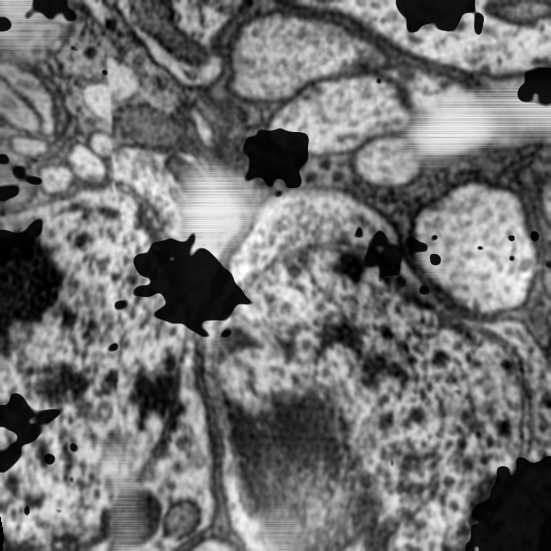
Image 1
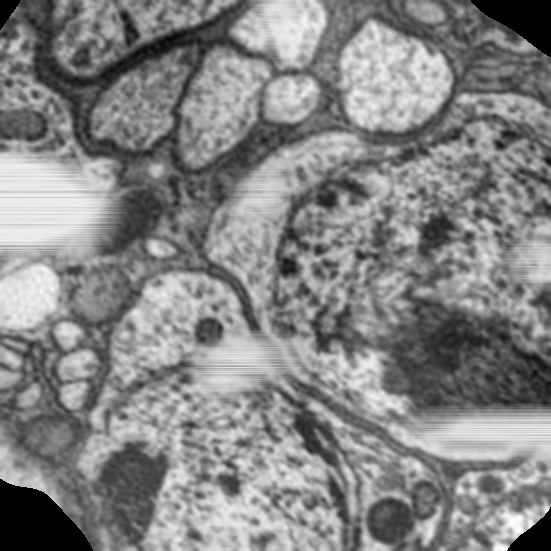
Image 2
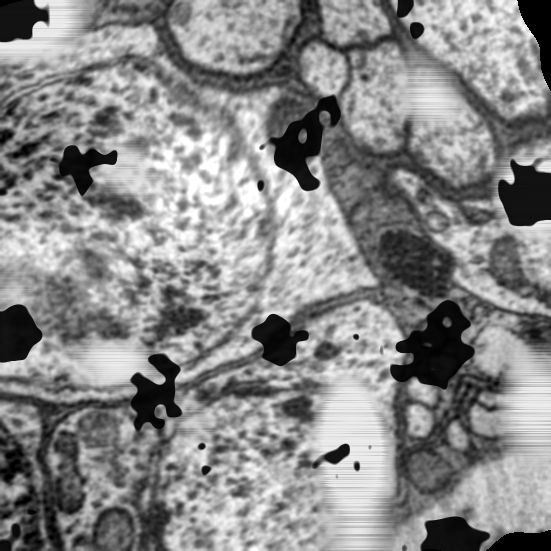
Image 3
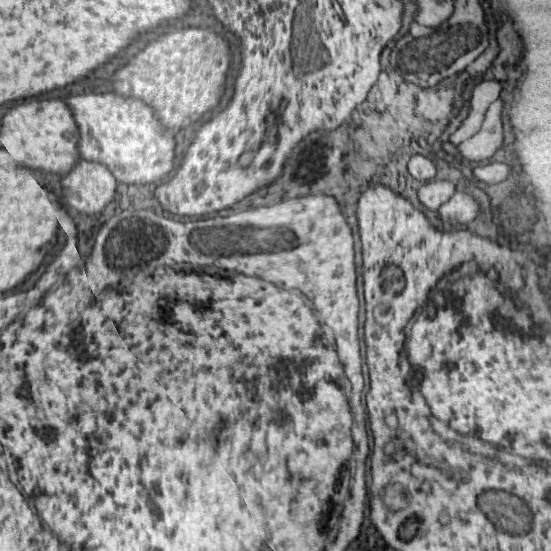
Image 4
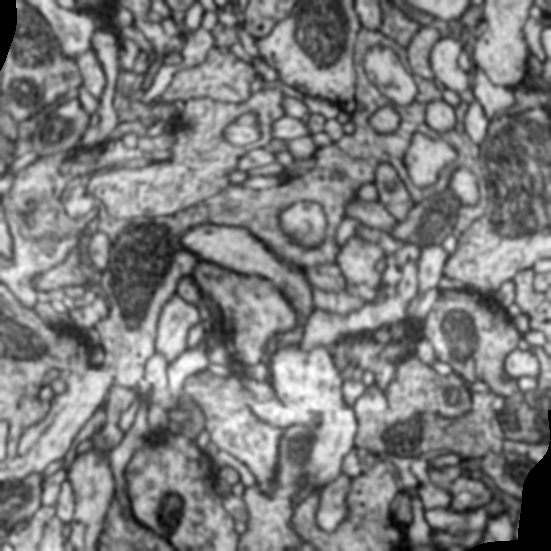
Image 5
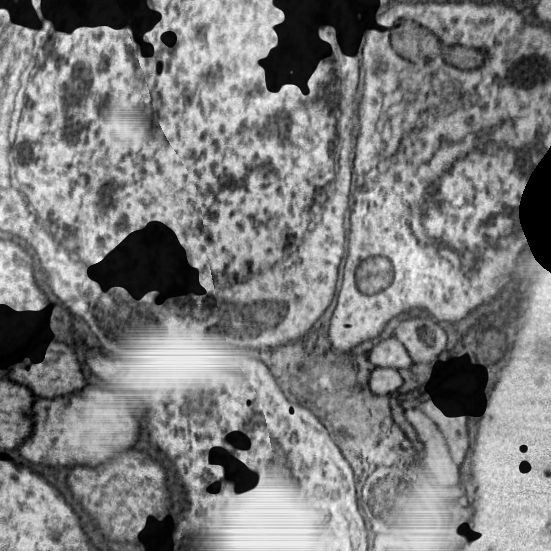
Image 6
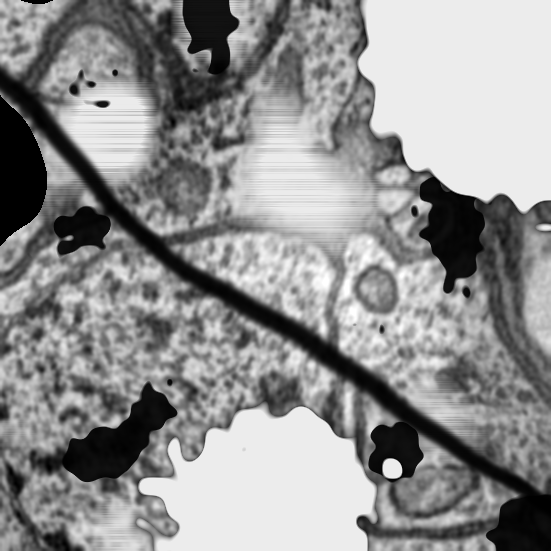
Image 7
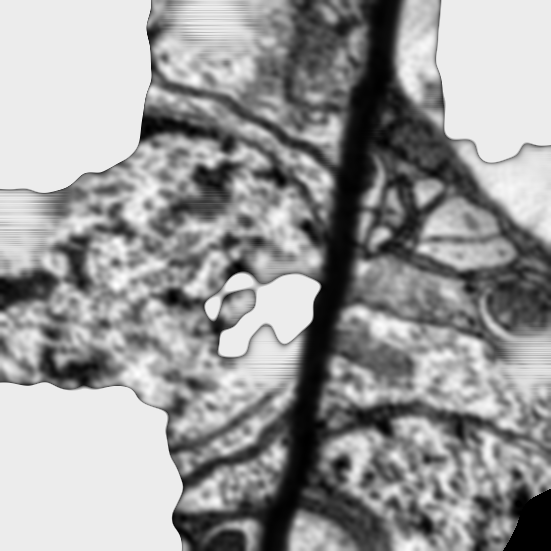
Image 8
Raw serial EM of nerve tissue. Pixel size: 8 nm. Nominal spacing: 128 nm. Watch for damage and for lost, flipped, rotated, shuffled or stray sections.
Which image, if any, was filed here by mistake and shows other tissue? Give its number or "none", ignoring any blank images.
5

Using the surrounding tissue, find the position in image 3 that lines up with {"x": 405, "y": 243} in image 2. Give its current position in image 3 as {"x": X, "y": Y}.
{"x": 152, "y": 227}

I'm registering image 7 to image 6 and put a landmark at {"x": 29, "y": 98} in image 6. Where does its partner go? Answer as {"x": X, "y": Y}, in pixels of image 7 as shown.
{"x": 8, "y": 427}

